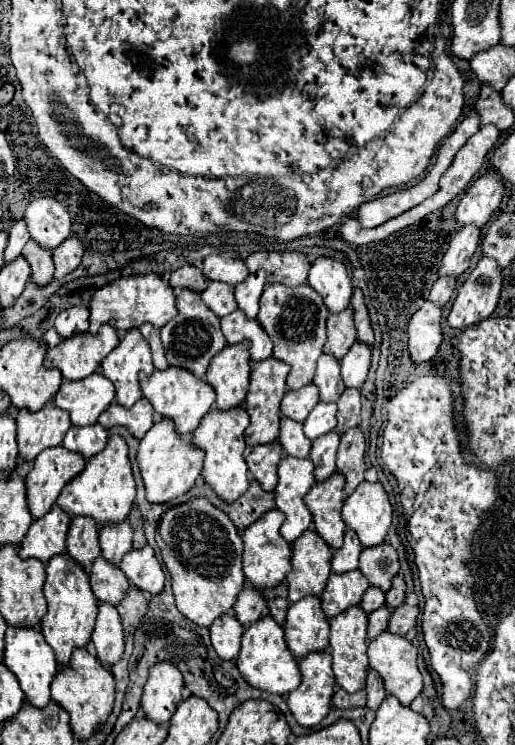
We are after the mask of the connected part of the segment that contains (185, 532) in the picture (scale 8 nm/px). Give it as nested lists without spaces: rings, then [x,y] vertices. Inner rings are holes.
[[[192,497],[186,503],[174,505],[162,513],[158,533],[162,537],[158,547],[162,553],[164,565],[172,575],[172,593],[174,593],[178,611],[184,617],[188,617],[192,623],[200,627],[210,627],[216,617],[220,617],[222,613],[228,613],[234,607],[236,595],[244,587],[242,539],[236,525],[232,525],[232,519],[222,509],[212,505],[206,497]]]

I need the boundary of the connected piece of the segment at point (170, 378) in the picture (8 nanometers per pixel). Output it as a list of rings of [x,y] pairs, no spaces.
[[[168,367],[164,371],[156,369],[150,377],[142,373],[140,387],[142,387],[142,393],[154,405],[154,411],[158,415],[170,417],[176,423],[176,429],[180,433],[192,433],[198,427],[200,419],[210,411],[216,399],[216,393],[212,393],[212,385],[198,379],[194,373],[188,373],[188,369],[176,369],[176,367]]]

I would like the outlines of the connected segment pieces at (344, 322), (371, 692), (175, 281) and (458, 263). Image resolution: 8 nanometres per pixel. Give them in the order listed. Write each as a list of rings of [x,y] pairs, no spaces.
[[[352,307],[340,313],[332,313],[328,317],[328,341],[324,353],[342,359],[354,341],[356,341],[356,327],[352,321]]]
[[[368,669],[366,691],[368,691],[368,703],[366,703],[366,707],[370,707],[370,709],[378,709],[380,703],[384,701],[384,697],[386,697],[386,689],[384,689],[384,681],[382,681],[382,677],[380,677],[376,671],[372,671],[372,669]]]
[[[184,265],[180,269],[176,269],[168,281],[174,289],[176,287],[188,287],[188,289],[194,289],[196,293],[202,293],[206,287],[208,287],[208,277],[204,277],[202,269],[194,267],[194,265]]]
[[[466,225],[460,227],[452,241],[448,251],[444,253],[442,265],[440,265],[440,275],[452,275],[452,277],[460,277],[468,265],[470,265],[470,257],[474,255],[476,247],[480,241],[480,229],[476,225]]]

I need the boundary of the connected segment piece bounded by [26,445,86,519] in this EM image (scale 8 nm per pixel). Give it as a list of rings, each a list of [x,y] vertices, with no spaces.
[[[64,445],[44,449],[36,457],[32,471],[26,477],[28,507],[34,519],[40,519],[56,503],[62,487],[84,469],[86,461],[80,453],[68,453]]]

